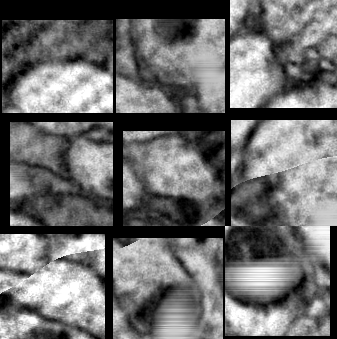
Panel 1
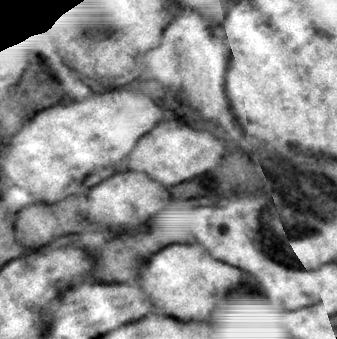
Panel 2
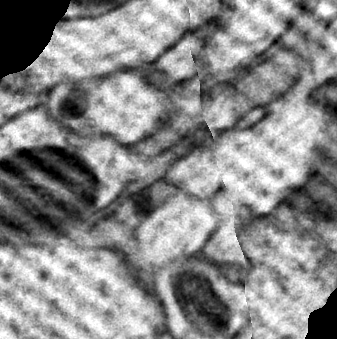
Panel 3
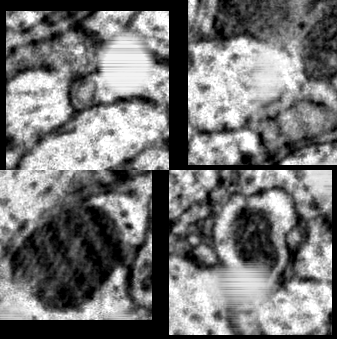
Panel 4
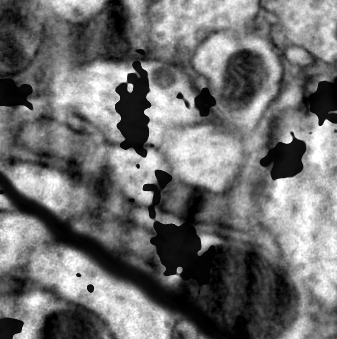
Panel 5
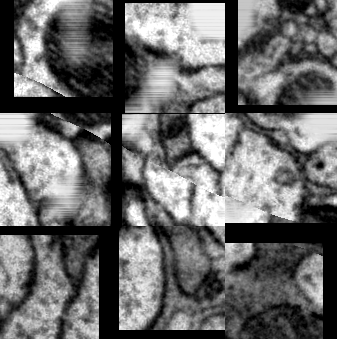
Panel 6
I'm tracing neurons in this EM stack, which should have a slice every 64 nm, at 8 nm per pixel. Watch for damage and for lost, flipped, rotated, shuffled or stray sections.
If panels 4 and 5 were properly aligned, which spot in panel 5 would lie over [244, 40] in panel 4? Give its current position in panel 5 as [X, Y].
[98, 62]

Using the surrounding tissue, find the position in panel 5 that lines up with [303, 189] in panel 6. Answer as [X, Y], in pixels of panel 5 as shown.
[153, 59]

